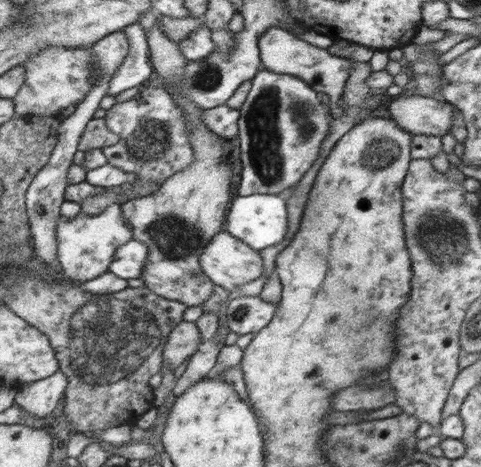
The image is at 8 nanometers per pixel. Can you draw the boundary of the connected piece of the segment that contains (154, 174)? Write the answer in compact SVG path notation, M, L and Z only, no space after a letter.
M164 87L143 89L137 97L108 109L104 119L109 129L120 135L115 145L103 148L108 163L127 173L138 173L141 185L152 181L160 188L173 174L196 160L196 150L190 141L189 118Z

